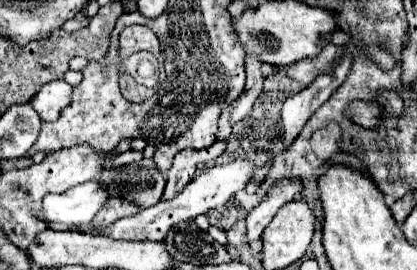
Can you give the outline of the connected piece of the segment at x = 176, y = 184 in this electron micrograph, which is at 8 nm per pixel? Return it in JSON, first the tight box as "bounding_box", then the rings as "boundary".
{"bounding_box":[162,139,226,199],"boundary":[[[218,139],[206,149],[184,149],[182,153],[178,153],[178,157],[174,157],[174,165],[166,171],[166,189],[162,199],[174,199],[192,181],[196,167],[200,163],[208,165],[216,157],[220,157],[226,151],[226,143],[226,139]]]}

